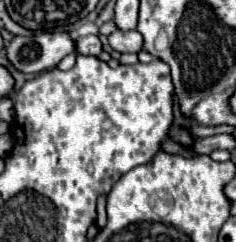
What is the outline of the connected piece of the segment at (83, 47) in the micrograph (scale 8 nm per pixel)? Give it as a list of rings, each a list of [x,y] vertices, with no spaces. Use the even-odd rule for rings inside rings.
[[[82,36],[82,38],[76,38],[76,52],[78,54],[98,56],[102,52],[102,42],[100,42],[98,36]]]

